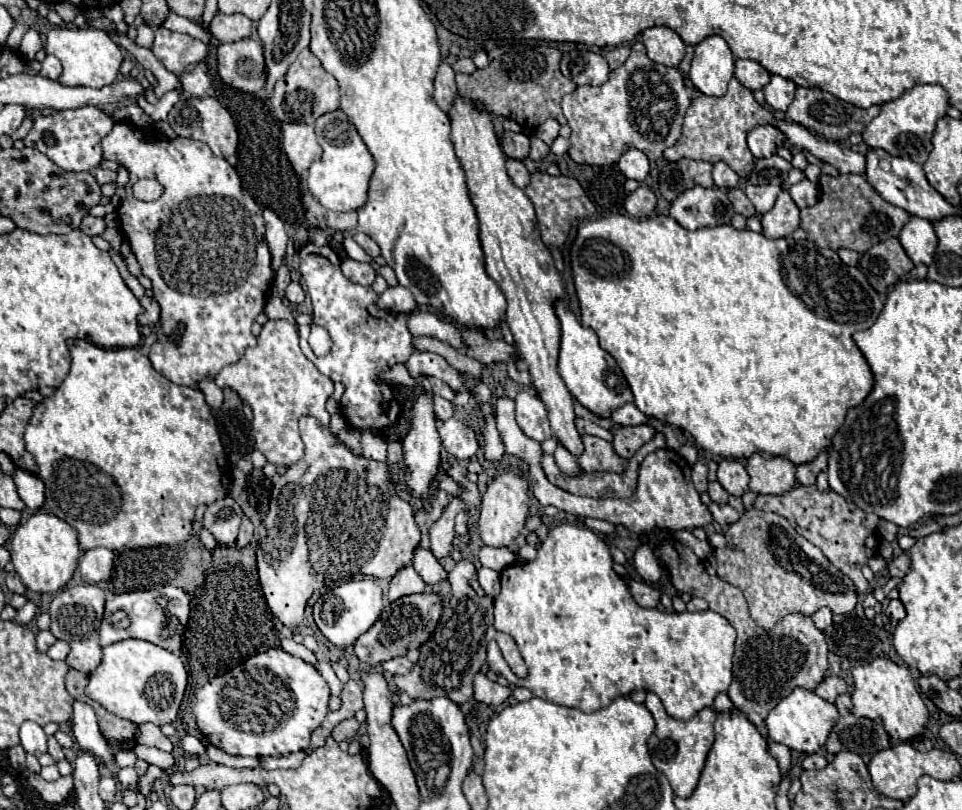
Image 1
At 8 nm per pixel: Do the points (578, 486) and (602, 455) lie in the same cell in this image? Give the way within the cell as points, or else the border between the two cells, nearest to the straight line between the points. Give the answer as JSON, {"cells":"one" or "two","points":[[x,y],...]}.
{"cells":"two","points":[[585,472],[612,472],[622,474],[628,468],[628,463],[630,462],[630,459]]}

